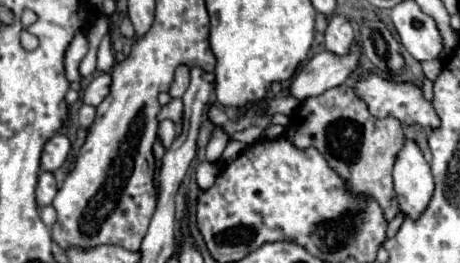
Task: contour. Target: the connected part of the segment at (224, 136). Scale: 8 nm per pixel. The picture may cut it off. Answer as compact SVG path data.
M213 127L209 143L207 143L207 161L215 163L221 157L221 153L229 141L231 141L231 135L223 127Z

